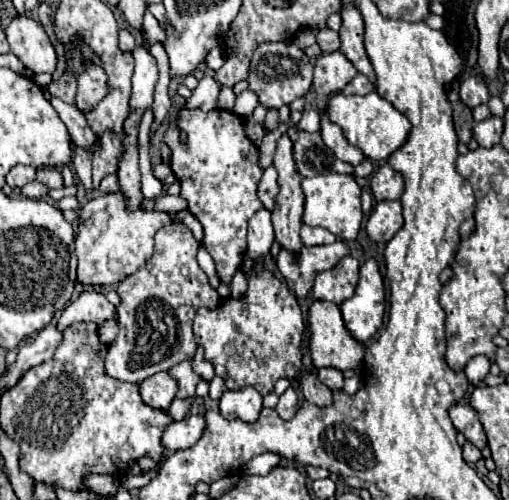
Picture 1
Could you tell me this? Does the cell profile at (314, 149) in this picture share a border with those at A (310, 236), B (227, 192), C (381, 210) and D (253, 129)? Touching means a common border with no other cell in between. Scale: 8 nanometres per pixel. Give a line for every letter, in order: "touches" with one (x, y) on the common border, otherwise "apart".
A: apart
B: apart
C: apart
D: apart

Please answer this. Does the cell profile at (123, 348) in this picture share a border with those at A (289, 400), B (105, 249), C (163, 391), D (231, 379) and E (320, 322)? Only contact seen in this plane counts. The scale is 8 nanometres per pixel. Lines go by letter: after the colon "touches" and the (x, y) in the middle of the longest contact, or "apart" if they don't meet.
A: apart
B: touches (153, 247)
C: touches (153, 374)
D: touches (194, 318)
E: apart

